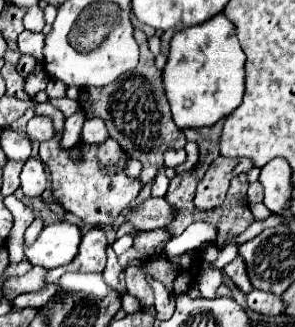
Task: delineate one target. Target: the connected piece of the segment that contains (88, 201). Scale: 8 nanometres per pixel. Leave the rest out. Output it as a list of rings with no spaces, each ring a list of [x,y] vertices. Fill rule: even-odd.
[[[51,137],[49,141],[43,141],[39,147],[41,161],[49,167],[51,179],[53,179],[53,193],[61,201],[61,205],[77,215],[85,225],[93,227],[105,227],[113,225],[117,215],[129,207],[129,203],[139,195],[141,185],[137,179],[129,179],[125,175],[123,165],[123,149],[115,145],[113,139],[107,139],[101,145],[83,145],[83,161],[71,161],[67,157],[69,151],[59,147],[59,137]]]

